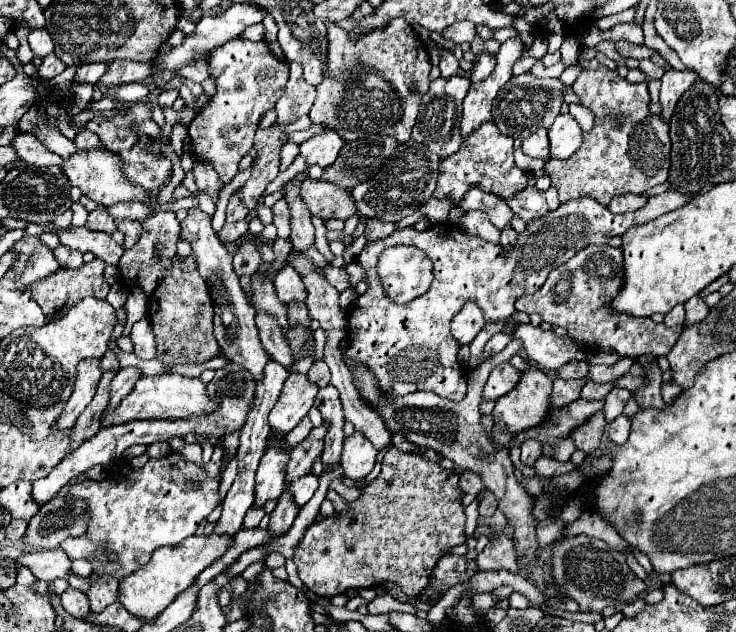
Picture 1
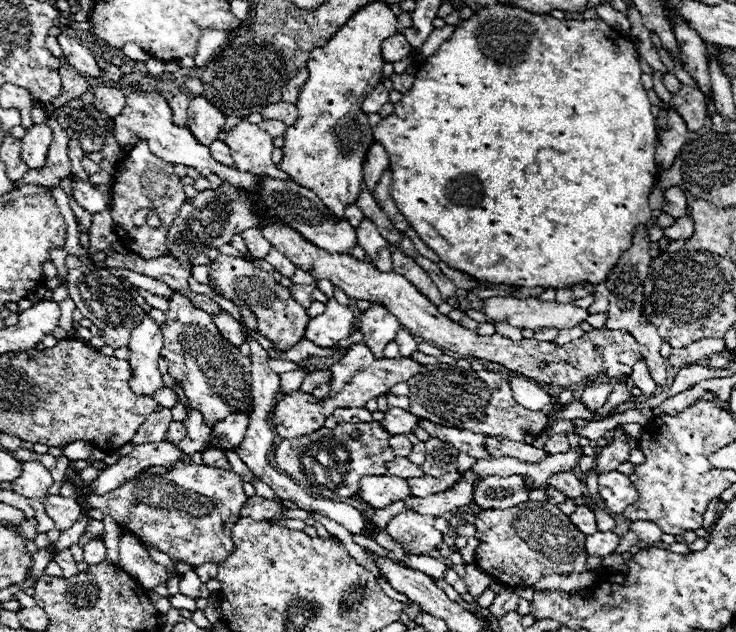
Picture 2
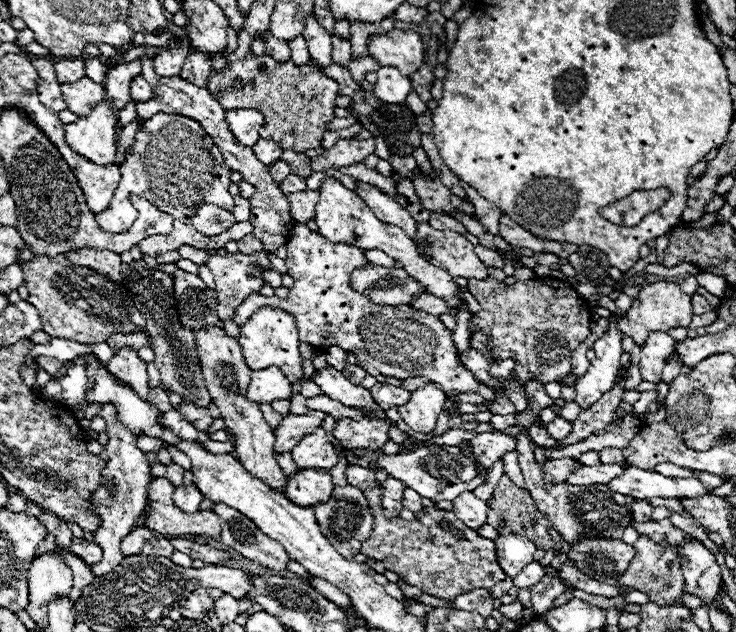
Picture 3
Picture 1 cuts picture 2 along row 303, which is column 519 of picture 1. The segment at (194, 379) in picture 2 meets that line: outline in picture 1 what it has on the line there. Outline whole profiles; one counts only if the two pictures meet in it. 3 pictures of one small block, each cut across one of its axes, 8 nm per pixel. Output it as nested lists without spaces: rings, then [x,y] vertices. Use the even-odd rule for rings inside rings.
[[[484,122],[456,154],[452,154],[440,162],[440,176],[438,176],[434,196],[436,198],[450,196],[454,200],[454,204],[458,204],[462,200],[464,192],[472,184],[478,184],[482,190],[498,194],[500,198],[514,196],[518,190],[524,190],[528,186],[528,178],[520,168],[516,168],[512,152],[514,152],[514,138],[502,134],[494,126],[494,122]]]

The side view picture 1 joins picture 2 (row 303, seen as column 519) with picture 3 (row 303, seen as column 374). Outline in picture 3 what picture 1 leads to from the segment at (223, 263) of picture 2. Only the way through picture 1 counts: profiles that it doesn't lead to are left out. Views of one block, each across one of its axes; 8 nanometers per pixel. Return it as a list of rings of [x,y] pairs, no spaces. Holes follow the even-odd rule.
[[[300,222],[294,224],[286,248],[288,274],[294,278],[294,286],[290,288],[288,298],[267,297],[259,292],[250,294],[234,310],[234,322],[238,326],[244,326],[248,316],[256,308],[262,308],[262,304],[274,304],[278,308],[286,308],[286,312],[294,312],[294,318],[298,320],[300,342],[314,348],[340,346],[346,352],[354,352],[358,358],[358,366],[364,368],[370,376],[382,374],[398,380],[424,376],[438,384],[448,396],[476,392],[490,402],[496,398],[490,388],[482,388],[474,380],[474,376],[460,364],[460,358],[452,344],[452,334],[436,316],[414,310],[412,306],[374,304],[368,296],[352,290],[352,272],[368,264],[360,248],[350,244],[334,244],[318,232],[310,232],[308,226]]]

